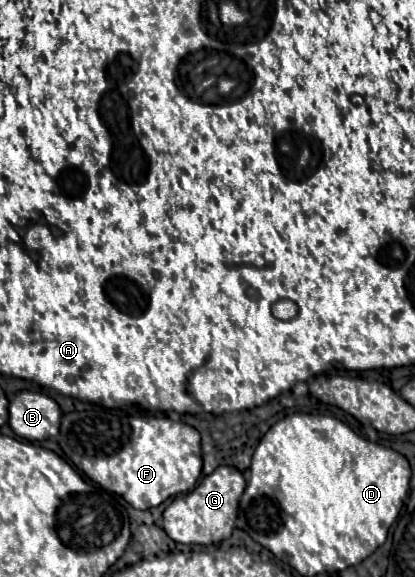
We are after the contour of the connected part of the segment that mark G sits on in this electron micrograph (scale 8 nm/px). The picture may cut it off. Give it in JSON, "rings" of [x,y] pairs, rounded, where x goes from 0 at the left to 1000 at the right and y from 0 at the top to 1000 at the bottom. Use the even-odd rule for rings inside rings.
{"rings":[[[525,808],[467,849],[424,860],[400,877],[395,884],[400,925],[439,943],[492,943],[492,946],[554,932],[573,894],[573,870],[588,846],[593,846],[593,832],[573,811]]]}

